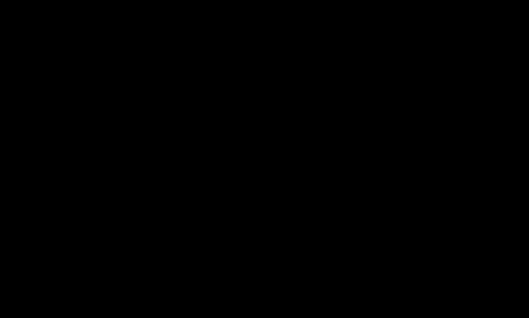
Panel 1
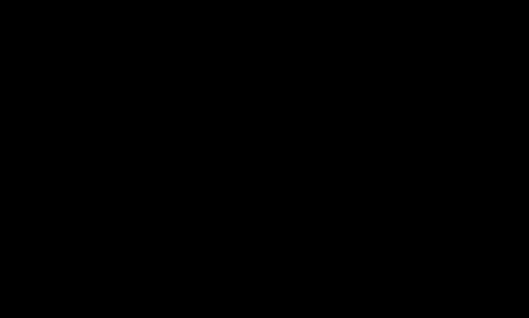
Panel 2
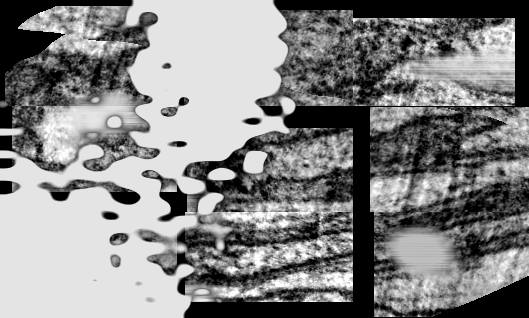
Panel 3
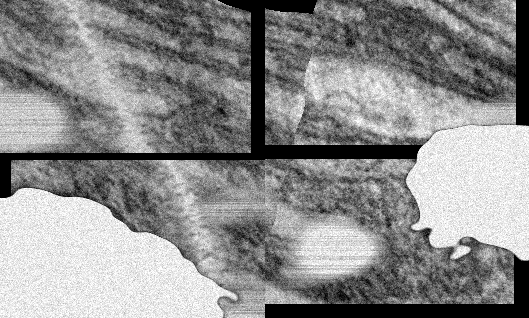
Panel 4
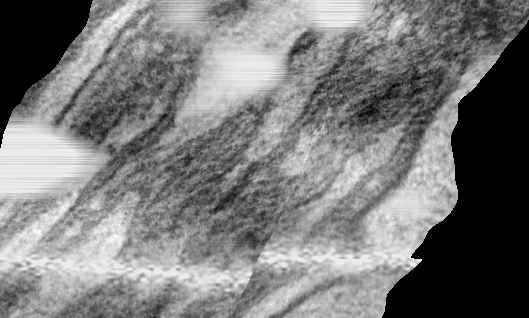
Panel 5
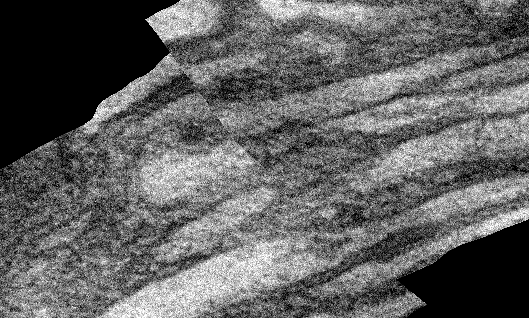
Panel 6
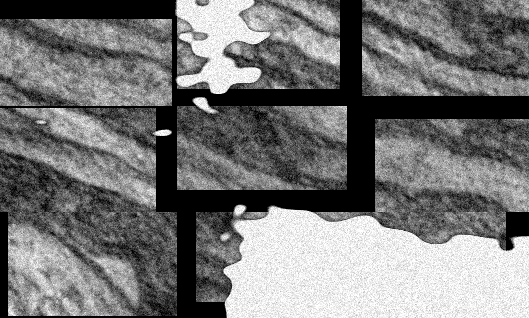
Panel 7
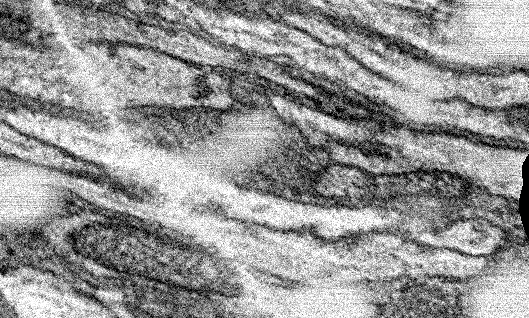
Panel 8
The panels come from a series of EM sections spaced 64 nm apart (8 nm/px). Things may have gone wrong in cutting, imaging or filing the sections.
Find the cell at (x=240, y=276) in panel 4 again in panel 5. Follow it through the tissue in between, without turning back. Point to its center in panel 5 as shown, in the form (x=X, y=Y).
(x=290, y=230)

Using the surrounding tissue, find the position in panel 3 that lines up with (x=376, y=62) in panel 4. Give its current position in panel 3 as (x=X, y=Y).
(x=271, y=226)

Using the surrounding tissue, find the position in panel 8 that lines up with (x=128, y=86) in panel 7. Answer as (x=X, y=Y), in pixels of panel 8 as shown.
(x=113, y=72)

